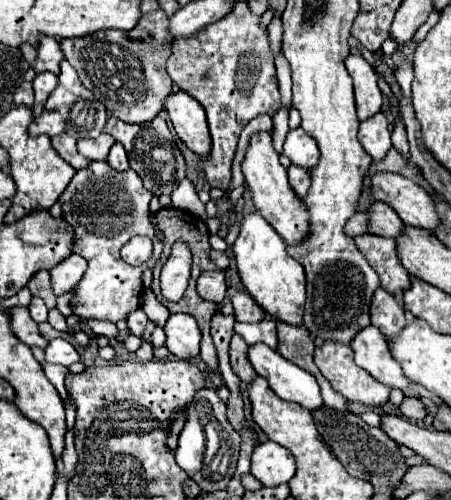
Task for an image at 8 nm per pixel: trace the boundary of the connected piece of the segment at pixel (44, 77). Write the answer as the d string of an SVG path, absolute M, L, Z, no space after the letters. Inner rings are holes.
M36 74L32 86L34 86L34 106L32 106L32 112L34 116L40 116L42 110L44 110L44 104L50 96L50 92L56 88L58 84L58 78L54 74Z

